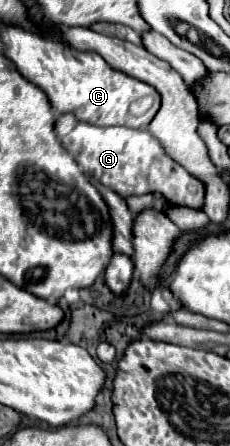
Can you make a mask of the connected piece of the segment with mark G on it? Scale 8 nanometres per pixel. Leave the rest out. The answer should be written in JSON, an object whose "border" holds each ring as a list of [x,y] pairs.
{"border":[[[67,112],[57,116],[55,132],[63,148],[69,154],[73,154],[79,168],[83,168],[85,174],[91,172],[91,176],[97,182],[111,188],[119,196],[127,198],[131,194],[141,196],[149,192],[159,192],[165,196],[165,200],[169,200],[169,204],[189,206],[197,210],[203,208],[203,184],[195,180],[195,176],[185,172],[183,166],[175,164],[163,152],[163,148],[159,148],[159,142],[151,140],[151,134],[147,130],[133,130],[125,126],[101,128],[95,124],[75,120],[75,116]]]}

